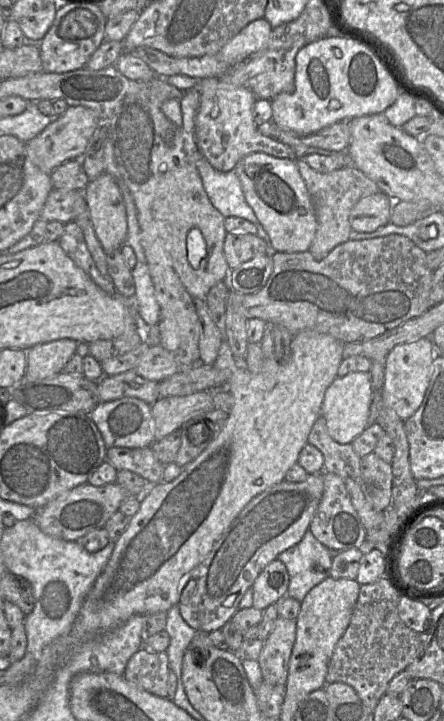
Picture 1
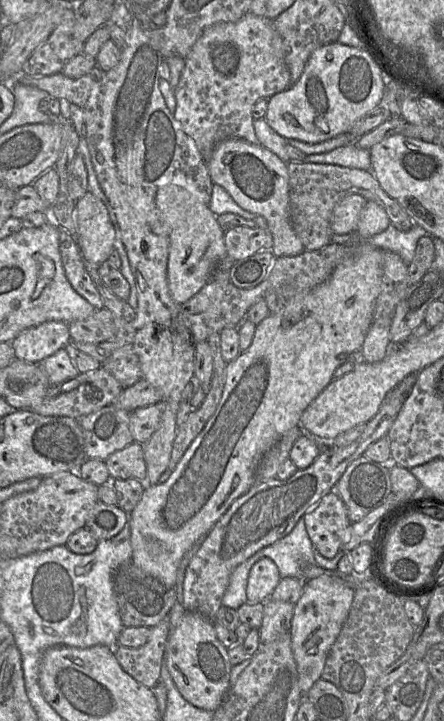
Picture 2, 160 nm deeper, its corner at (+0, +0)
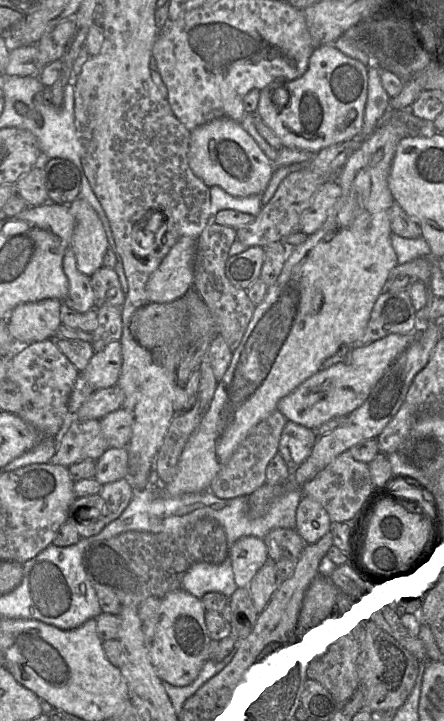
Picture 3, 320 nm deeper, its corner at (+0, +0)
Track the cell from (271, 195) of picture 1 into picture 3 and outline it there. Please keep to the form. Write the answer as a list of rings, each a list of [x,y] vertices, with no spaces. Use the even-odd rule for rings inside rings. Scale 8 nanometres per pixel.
[[[218,118],[190,131],[188,164],[209,188],[219,186],[235,197],[262,195],[272,178],[273,163],[255,140],[234,120]]]

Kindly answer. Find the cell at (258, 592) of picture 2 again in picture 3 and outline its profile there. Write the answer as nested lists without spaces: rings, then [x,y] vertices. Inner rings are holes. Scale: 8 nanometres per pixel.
[[[243,537],[230,547],[230,559],[239,588],[248,588],[258,571],[270,560],[264,539]]]

